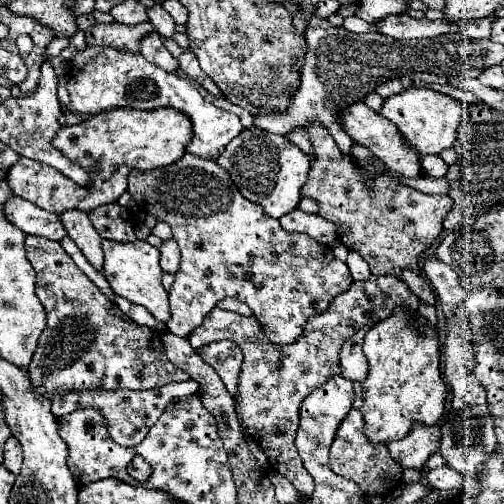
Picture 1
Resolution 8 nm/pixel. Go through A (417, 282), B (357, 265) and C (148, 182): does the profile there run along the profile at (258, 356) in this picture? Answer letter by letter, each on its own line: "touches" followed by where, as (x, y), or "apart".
A: touches (410, 290)
B: touches (362, 280)
C: touches (304, 324)

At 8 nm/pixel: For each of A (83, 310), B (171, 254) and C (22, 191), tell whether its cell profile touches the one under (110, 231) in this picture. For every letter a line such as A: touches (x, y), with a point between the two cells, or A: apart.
A: apart
B: apart
C: touches (102, 205)

